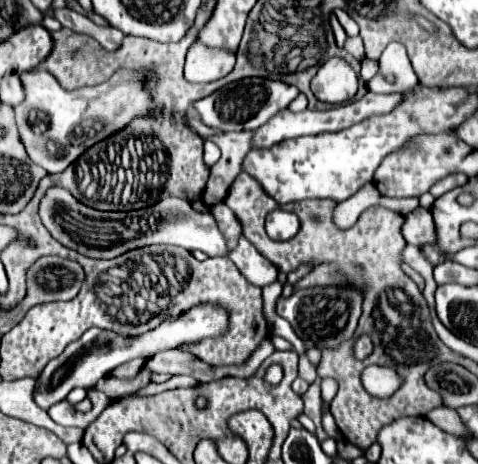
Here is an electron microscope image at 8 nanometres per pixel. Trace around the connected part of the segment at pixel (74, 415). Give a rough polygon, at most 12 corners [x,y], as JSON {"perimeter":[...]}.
{"perimeter":[[68,401],[48,409],[58,425],[84,427],[100,415],[100,407],[78,413]]}

